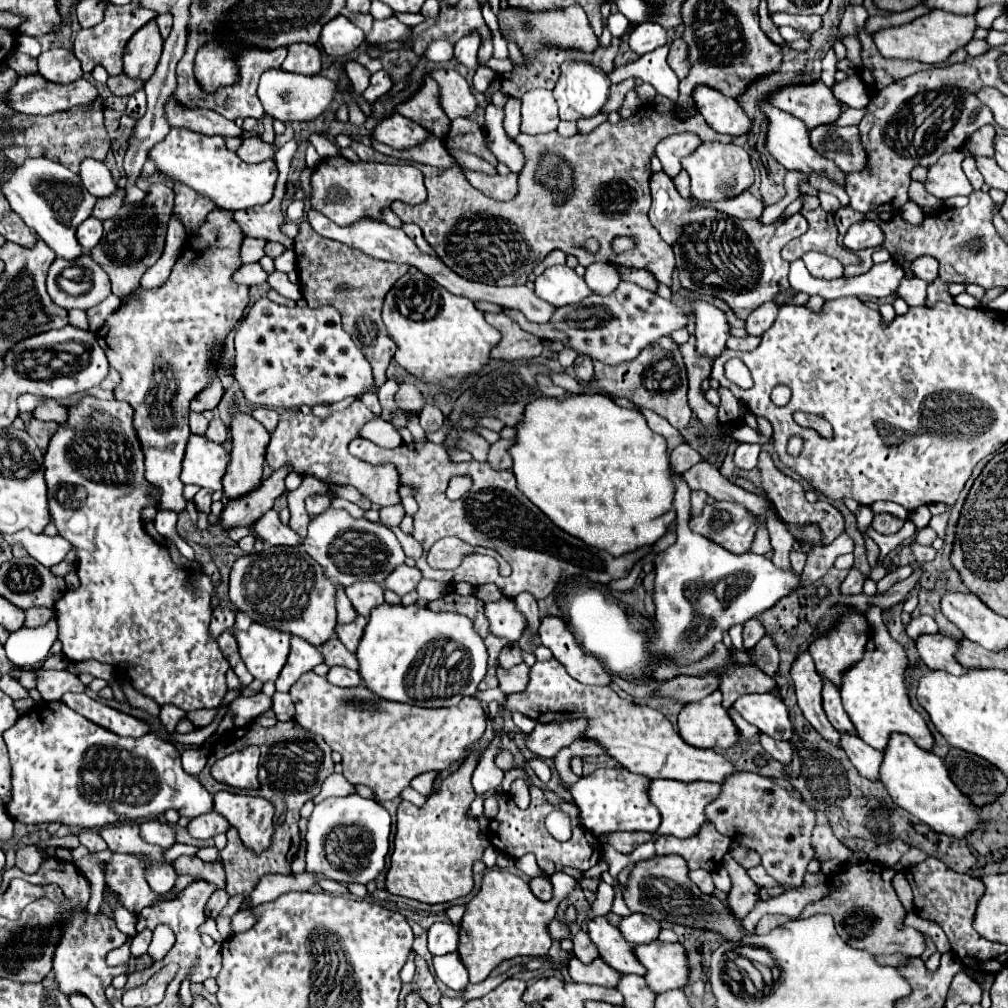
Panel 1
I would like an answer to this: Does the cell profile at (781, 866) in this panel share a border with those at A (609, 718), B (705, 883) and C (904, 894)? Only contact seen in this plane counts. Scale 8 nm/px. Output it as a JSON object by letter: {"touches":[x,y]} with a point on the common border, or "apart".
{"A":{"touches":[727,776]},"B":"apart","C":"apart"}

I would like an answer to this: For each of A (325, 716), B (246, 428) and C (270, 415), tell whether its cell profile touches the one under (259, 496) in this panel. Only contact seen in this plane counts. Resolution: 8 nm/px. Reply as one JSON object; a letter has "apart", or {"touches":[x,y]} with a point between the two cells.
{"A":"apart","B":{"touches":[245,492]},"C":"apart"}

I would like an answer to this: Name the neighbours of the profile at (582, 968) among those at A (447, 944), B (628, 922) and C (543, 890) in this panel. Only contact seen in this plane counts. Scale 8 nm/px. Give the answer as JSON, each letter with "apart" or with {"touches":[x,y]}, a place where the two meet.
{"A":"apart","B":"apart","C":"apart"}

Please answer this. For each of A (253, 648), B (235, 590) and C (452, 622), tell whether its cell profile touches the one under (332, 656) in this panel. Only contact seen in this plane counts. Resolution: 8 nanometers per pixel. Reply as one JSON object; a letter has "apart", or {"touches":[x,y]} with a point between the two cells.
{"A":"apart","B":{"touches":[325,640]},"C":{"touches":[356,660]}}

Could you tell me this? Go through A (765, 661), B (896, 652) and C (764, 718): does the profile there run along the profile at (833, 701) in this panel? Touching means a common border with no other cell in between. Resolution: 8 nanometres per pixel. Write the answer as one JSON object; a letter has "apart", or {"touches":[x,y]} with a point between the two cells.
{"A":"apart","B":{"touches":[845,710]},"C":"apart"}

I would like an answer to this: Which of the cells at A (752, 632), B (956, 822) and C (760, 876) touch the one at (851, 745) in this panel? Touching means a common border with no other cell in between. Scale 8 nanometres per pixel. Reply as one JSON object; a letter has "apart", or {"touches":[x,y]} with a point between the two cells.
{"A":"apart","B":{"touches":[879,766]},"C":"apart"}

